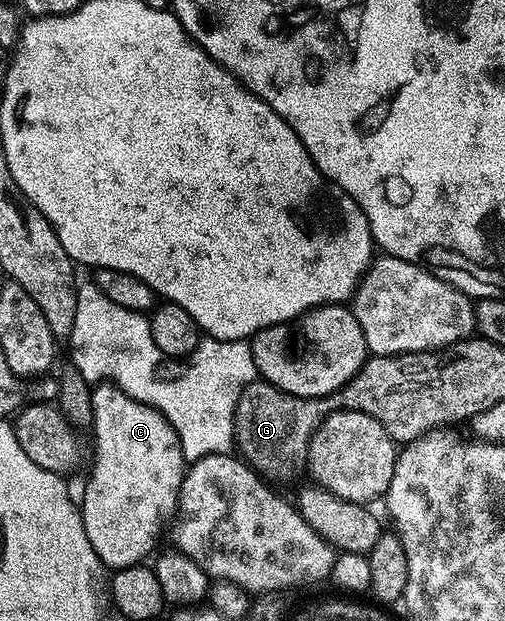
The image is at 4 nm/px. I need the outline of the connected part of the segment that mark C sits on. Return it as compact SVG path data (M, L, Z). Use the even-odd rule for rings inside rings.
M110 382L100 383L93 393L95 461L91 464L91 481L83 488L81 511L89 546L93 546L100 565L104 569L118 570L144 563L148 559L146 556L156 551L155 543L163 532L163 520L170 521L179 506L185 461L177 430L173 430L156 408L137 402Z

